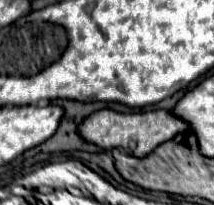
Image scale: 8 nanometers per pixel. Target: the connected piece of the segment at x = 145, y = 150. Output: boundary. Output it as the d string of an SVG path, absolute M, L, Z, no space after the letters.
M100 109L92 115L88 115L80 125L78 133L84 137L84 141L98 145L100 149L120 149L126 155L132 157L144 157L150 155L160 143L170 141L178 133L184 133L188 125L174 117L170 111L158 109L158 111L144 111L144 113L118 113L112 109Z

